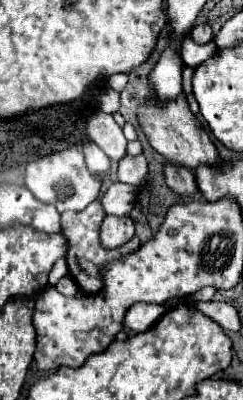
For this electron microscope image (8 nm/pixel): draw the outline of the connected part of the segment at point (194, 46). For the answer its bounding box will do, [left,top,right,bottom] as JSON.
[180,37,218,67]

